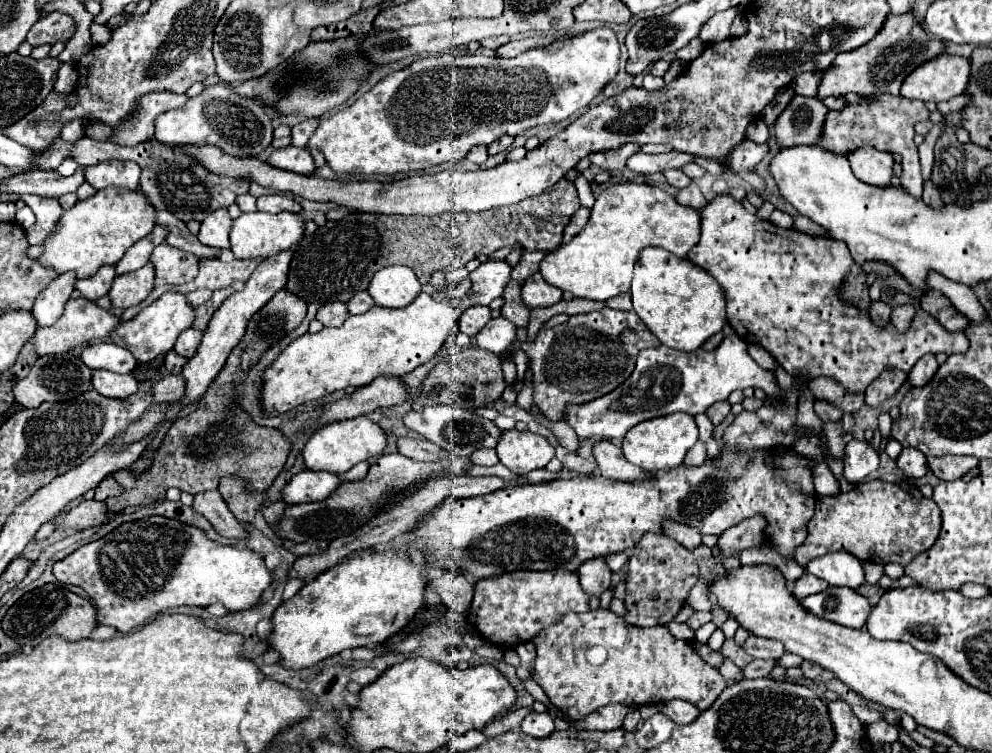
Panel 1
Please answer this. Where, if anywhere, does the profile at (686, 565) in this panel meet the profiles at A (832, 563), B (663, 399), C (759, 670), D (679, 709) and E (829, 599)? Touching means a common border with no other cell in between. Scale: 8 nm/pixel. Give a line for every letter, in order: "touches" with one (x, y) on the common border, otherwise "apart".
A: apart
B: apart
C: apart
D: apart
E: apart

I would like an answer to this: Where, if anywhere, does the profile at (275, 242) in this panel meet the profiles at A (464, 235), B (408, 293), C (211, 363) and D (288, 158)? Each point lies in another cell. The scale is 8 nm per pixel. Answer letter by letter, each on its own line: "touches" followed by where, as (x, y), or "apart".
A: touches (298, 244)
B: apart
C: touches (277, 253)
D: apart

